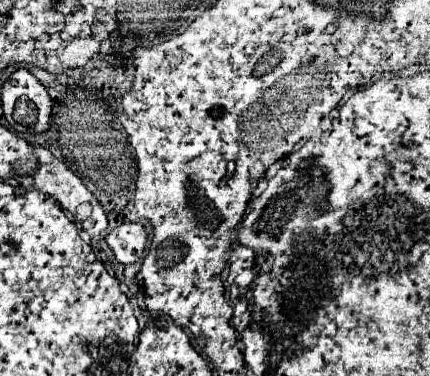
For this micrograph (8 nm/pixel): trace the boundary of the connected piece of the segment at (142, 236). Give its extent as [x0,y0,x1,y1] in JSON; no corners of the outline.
[105,224,147,264]

